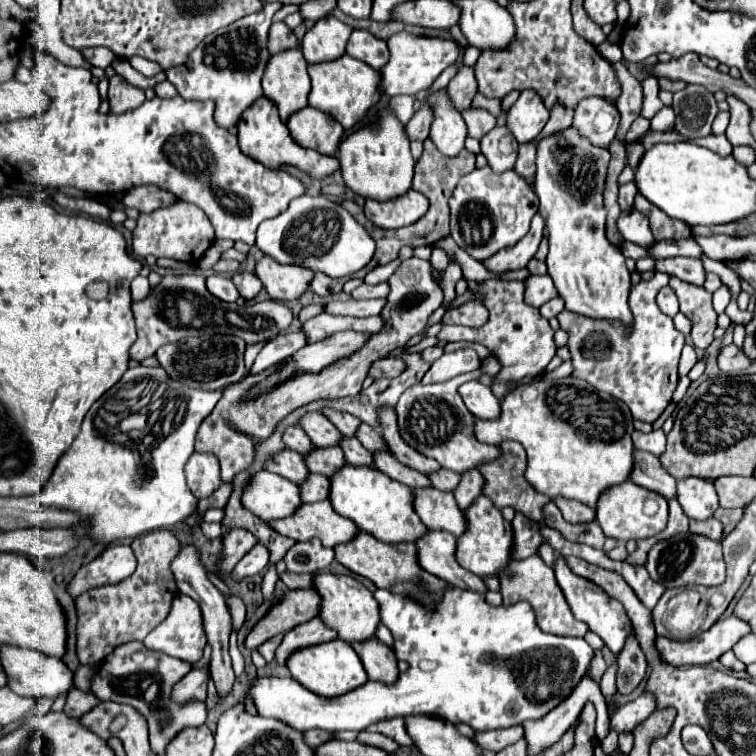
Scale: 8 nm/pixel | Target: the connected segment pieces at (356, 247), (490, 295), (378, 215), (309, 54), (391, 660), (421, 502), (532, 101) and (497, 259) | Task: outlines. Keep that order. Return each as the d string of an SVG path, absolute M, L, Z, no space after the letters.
M301 195L301 197L293 199L289 203L287 211L283 211L275 219L267 219L259 225L255 245L259 247L261 253L269 255L277 263L301 265L301 267L307 267L313 271L327 273L329 277L345 277L345 275L357 273L359 269L363 269L373 259L373 253L375 253L375 241L365 231L365 227L359 225L347 209L343 209L339 203L331 201L325 195Z
M469 281L469 289L483 293L483 305L489 309L489 321L483 327L463 327L463 325L445 325L441 333L437 335L441 341L473 341L485 345L503 365L501 373L495 377L495 383L491 385L493 393L503 399L505 393L509 393L517 381L527 375L539 375L545 371L547 363L555 357L557 345L553 341L553 329L545 317L541 317L537 307L531 307L525 303L525 283L523 281Z
M411 189L403 195L391 199L391 201L365 201L365 215L369 221L373 221L377 227L383 229L399 229L405 225L415 223L427 213L429 201L419 191Z
M323 17L315 21L311 29L303 35L301 51L307 63L333 61L345 53L345 43L351 35L351 27L335 17Z
M377 637L371 639L371 643L353 643L351 647L359 655L369 679L383 683L393 683L397 679L399 669L397 669L395 653Z
M419 487L419 491L413 491L413 509L427 529L443 529L459 537L467 527L453 493L435 487Z
M523 91L507 113L507 129L519 143L533 141L549 119L549 111L535 91Z
M537 213L531 221L529 233L515 247L507 247L495 253L491 259L487 259L485 267L497 273L509 269L523 269L529 263L529 259L533 259L533 255L537 253L537 247L543 239L543 229L545 229L545 219L541 217L541 213Z

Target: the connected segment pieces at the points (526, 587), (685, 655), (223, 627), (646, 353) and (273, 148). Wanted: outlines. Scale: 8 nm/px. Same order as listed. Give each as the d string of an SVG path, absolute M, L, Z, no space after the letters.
M537 555L527 557L523 561L511 561L511 567L507 567L507 575L503 575L499 583L505 605L511 605L515 601L529 601L533 605L533 611L537 615L537 625L541 627L541 631L551 635L571 635L571 637L583 637L589 631L585 623L579 623L571 615L567 601L563 599L563 591L555 579L555 573Z
M731 615L727 619L717 621L709 631L693 637L691 641L657 637L655 647L659 651L659 659L663 659L663 663L671 663L673 667L707 665L719 659L725 651L731 651L731 645L747 633L749 625Z
M181 545L179 555L173 559L171 563L171 571L175 575L175 583L179 587L179 591L183 595L189 595L191 599L195 599L203 611L203 621L205 621L205 633L207 633L207 641L213 647L213 655L211 655L211 677L215 681L217 693L219 697L225 697L235 681L233 675L233 667L231 667L231 657L229 657L229 635L231 635L231 615L229 615L229 607L225 603L225 597L217 591L217 587L209 581L207 577L207 569L199 559L199 549L195 545Z
M655 271L651 281L641 281L631 287L629 307L635 317L635 329L629 339L623 335L625 327L621 323L585 319L567 309L557 315L561 329L569 333L569 351L575 367L573 377L585 379L595 389L615 395L631 409L633 419L647 423L653 423L671 403L679 381L677 363L685 345L685 337L675 329L673 319L663 315L655 303L655 295L667 283L667 275Z
M259 97L247 109L247 113L243 113L243 119L239 119L237 129L239 129L239 147L243 149L243 153L257 159L259 163L263 163L269 169L279 169L281 165L295 165L295 167L307 171L311 177L325 177L339 167L339 161L335 157L321 155L313 149L299 147L291 139L291 133L287 131L287 125L279 119L277 107L267 97Z

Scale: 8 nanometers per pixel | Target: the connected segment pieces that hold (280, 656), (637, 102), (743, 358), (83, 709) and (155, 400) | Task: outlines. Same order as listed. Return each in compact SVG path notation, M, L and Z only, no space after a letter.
M315 617L315 619L307 621L307 623L301 623L299 627L293 627L293 629L285 635L283 643L281 643L279 649L277 649L277 661L279 661L281 665L285 665L285 663L287 663L287 657L289 657L293 651L297 651L297 649L301 649L301 647L315 645L315 643L333 641L333 639L337 639L335 631L331 631L331 627L327 627L319 617Z
M613 63L613 67L621 81L621 97L617 99L621 123L619 123L617 139L625 141L625 133L627 133L629 125L639 117L639 107L643 105L643 91L641 91L641 83L627 71L627 67L623 63Z
M737 345L725 347L725 349L719 353L717 361L719 361L719 369L729 377L743 374L747 367L751 365L751 359L749 359Z
M71 691L65 703L65 713L73 715L73 717L81 717L85 715L89 709L93 709L95 705L99 705L99 697L95 697L95 693L85 693L85 691Z
M129 367L123 379L93 403L85 415L81 433L57 461L49 483L39 493L39 501L83 515L83 525L89 529L89 535L105 543L185 523L185 519L197 515L197 499L185 483L183 467L193 453L201 421L213 411L223 391L225 387L219 391L183 387L179 381L173 381L163 367Z

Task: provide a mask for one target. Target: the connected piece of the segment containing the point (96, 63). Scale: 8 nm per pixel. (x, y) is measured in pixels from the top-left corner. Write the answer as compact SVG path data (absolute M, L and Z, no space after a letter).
M87 47L87 49L81 49L81 55L91 67L101 67L101 69L109 67L115 59L115 53L105 47Z

